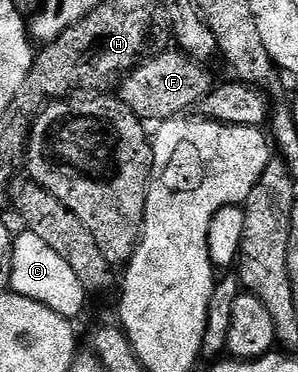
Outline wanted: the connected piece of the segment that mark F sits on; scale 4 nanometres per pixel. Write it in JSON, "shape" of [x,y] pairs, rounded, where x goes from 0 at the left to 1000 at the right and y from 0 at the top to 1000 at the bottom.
{"shape":[[[560,137],[510,153],[487,175],[446,185],[409,210],[389,239],[399,272],[450,301],[480,331],[540,331],[607,317],[638,290],[674,285],[678,269],[725,226],[725,210],[701,196],[695,177],[648,164],[607,137]]]}

